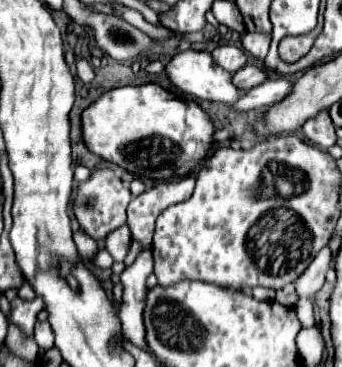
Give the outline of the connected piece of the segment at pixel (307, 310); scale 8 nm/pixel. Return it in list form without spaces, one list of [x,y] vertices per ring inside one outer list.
[[[299,300],[299,302],[295,304],[295,310],[297,310],[297,316],[299,316],[299,320],[301,320],[301,324],[303,324],[305,328],[315,326],[313,304],[311,304],[311,300]]]

